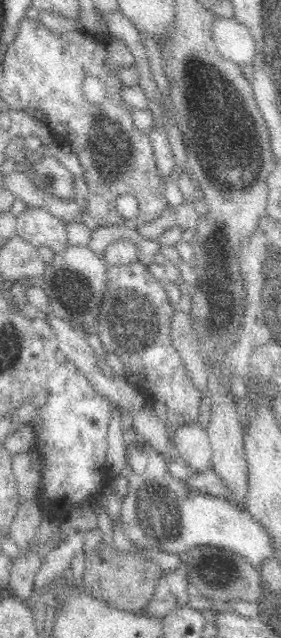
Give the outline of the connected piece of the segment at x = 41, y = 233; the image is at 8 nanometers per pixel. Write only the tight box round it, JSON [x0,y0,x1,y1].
[16,206,69,253]

